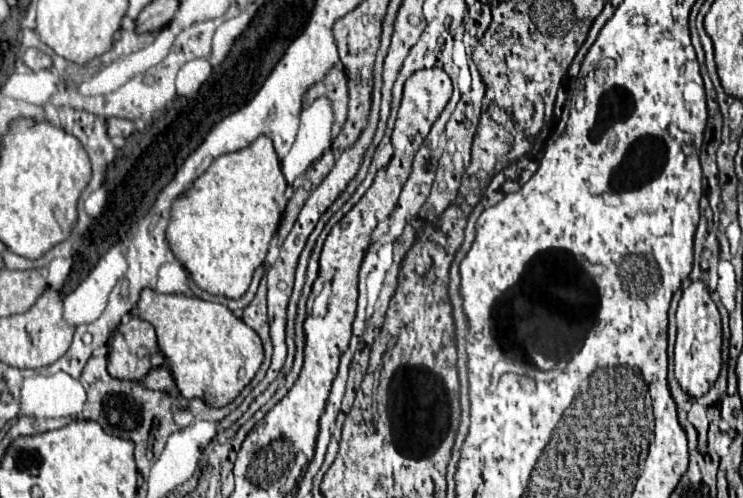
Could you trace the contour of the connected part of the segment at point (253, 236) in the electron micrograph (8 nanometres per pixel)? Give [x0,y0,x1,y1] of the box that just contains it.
[166,136,286,298]

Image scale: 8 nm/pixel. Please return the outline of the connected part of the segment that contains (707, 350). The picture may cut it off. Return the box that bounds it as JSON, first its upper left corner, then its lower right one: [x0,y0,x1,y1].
[674,280,722,398]

